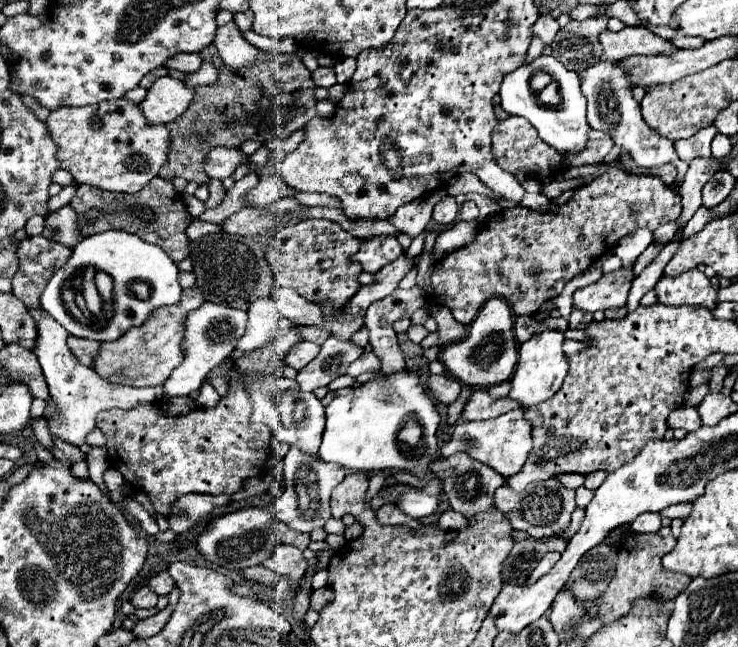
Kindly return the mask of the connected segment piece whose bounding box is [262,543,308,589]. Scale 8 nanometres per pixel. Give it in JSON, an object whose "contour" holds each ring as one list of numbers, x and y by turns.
{"contour":[[278,545,276,551,272,553,272,557,268,557,264,563,264,567,276,571,278,575,282,577,288,577,292,583,294,583,294,589,298,587,298,581,300,577,306,573,308,569,308,563,306,559,302,557,302,551,298,547,292,547,292,545]]}

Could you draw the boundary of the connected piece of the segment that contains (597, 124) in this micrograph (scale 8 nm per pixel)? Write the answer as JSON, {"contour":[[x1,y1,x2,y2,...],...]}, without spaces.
{"contour":[[600,61,578,73,582,81,582,93,588,99,588,123,592,129,604,129,612,133,614,145,630,151,632,159,642,167,660,167,666,163,676,163,678,155,674,141,656,135,640,115,640,103,632,97,632,83,628,71,620,67,618,61]]}

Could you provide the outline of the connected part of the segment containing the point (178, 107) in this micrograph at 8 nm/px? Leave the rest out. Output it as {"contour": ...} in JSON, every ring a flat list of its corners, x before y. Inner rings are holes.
{"contour":[[162,77,150,87,140,107,148,123,166,125,188,109,192,97,194,97,194,89,188,89,180,79]]}

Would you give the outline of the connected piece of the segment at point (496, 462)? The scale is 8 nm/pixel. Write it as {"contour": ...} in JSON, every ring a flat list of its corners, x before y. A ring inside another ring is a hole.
{"contour":[[522,409,508,411,508,413,504,413,496,419,488,419,488,421,462,421,456,425,450,441,442,447,440,453,442,453,442,457,450,457,458,451,468,453,474,461,480,461,480,463,492,467,504,479,508,479,524,467,524,463,532,451,530,423,524,419]]}

